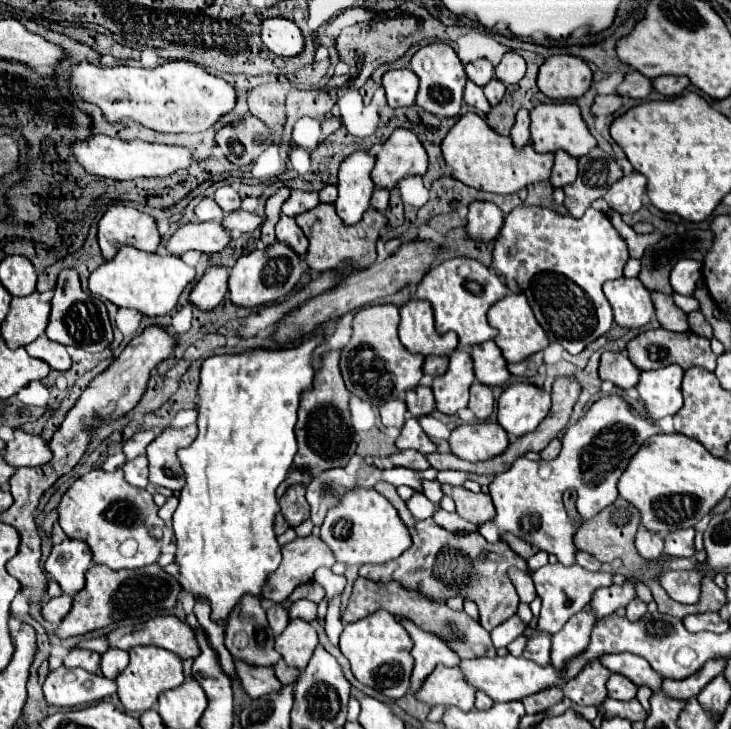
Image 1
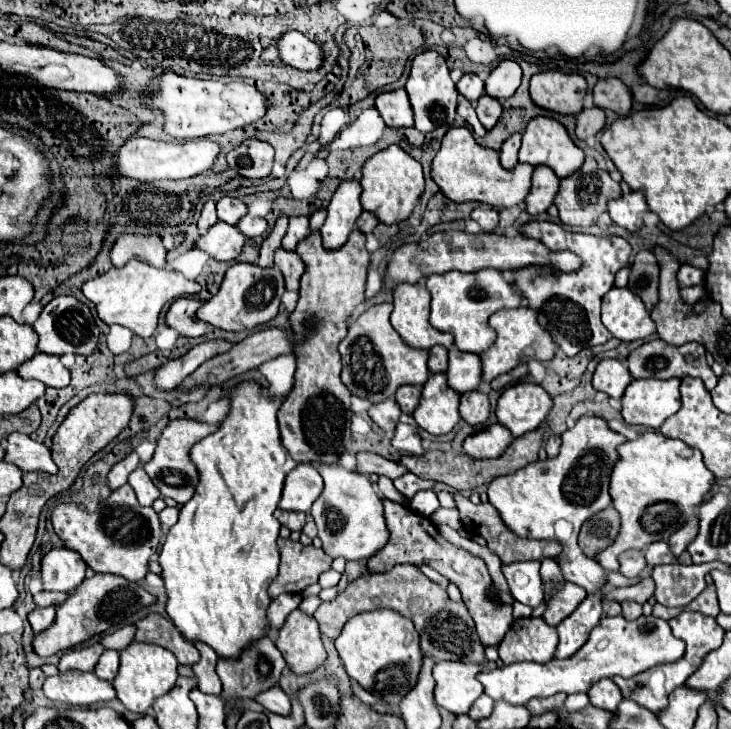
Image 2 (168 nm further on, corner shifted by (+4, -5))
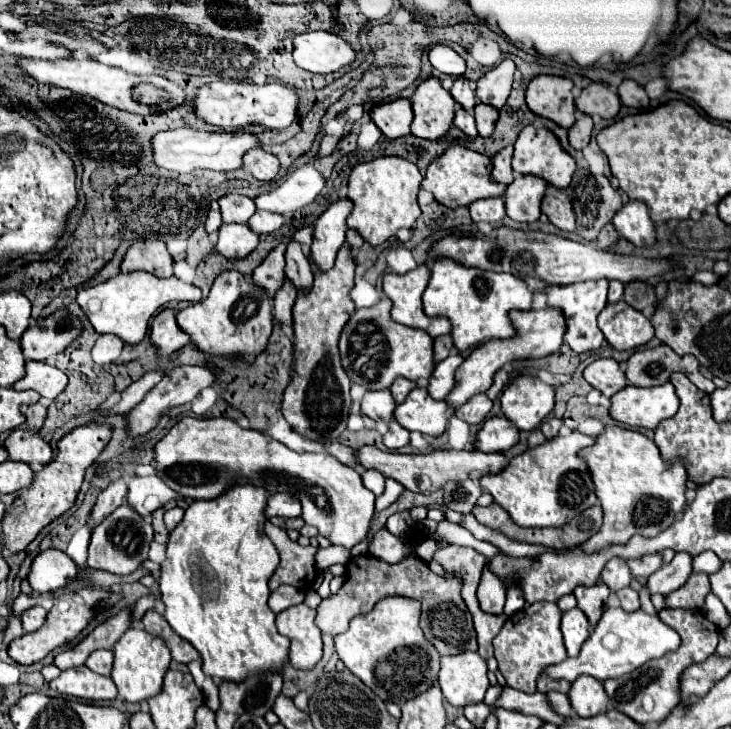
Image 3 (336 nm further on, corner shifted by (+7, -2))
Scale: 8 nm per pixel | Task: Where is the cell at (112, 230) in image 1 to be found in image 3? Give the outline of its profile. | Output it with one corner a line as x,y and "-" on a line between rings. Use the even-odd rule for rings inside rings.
161,239
151,241
137,241
129,247
123,263
123,273
131,271
147,271
157,277
171,277
173,275
173,259

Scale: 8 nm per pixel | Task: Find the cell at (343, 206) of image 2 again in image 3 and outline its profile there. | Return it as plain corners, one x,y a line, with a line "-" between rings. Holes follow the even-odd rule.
339,199
315,221
313,243
307,253
315,269
327,271
333,267
335,255
345,243
345,233
347,233
345,219
349,217
351,207
353,203
349,199

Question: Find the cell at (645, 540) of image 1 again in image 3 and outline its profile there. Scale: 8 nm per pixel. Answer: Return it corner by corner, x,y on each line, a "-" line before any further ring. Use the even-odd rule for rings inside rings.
617,557
607,561
601,571
601,583
605,583
609,591
619,591
627,587
631,583
631,577
629,577
629,569
625,569
625,561

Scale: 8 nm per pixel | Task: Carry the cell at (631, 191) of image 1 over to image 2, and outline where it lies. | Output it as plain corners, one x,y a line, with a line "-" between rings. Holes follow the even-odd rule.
628,192
628,194
622,194
620,198
614,198
614,200
608,202
610,218
618,226
622,226
630,232
640,230
642,216
644,216
646,210
648,210
648,206
646,206
642,192

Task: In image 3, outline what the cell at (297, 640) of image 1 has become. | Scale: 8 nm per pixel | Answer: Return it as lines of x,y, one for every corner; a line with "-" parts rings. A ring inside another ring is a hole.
305,603
293,605
277,615
277,631
291,639
289,661
297,669
313,669
323,655
321,631
315,625
317,611

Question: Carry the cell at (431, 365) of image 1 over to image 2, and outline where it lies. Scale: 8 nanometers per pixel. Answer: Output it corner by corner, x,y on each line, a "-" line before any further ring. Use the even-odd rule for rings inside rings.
434,346
430,348
430,358
428,358
428,370
434,372
446,372
448,368
448,350

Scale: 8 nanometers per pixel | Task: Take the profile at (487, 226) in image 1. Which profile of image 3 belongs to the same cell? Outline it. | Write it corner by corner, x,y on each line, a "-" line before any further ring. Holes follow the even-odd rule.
503,197
479,199
479,201
473,201
469,205
469,211
471,211
471,219
475,223
479,223
479,221
495,223
495,221
501,221
505,217
505,203
503,203

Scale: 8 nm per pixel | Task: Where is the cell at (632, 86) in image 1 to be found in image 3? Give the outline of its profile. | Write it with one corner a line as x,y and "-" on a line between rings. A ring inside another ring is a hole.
591,83
581,89
575,97
575,107
585,115
599,115
603,119
613,119
619,113
621,101
617,93
611,93
603,83

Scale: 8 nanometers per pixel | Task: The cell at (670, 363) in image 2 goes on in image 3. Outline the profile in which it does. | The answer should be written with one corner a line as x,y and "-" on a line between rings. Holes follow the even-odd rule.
659,345
655,349
645,349
645,351
633,353
625,367
625,375
627,375
629,383
635,387
663,385
669,381
671,373
675,373
675,371
685,373
697,389
701,389
705,393
715,391
713,381
701,375
699,361
695,357
689,357
689,355
679,357
667,345

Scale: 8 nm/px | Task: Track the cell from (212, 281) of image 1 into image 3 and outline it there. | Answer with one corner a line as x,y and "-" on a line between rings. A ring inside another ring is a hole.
165,309
153,319
149,341
155,345
159,357
167,357
167,355
179,351
181,347
185,347
189,343
189,337
185,337
185,333
181,333
181,329
175,321
175,313

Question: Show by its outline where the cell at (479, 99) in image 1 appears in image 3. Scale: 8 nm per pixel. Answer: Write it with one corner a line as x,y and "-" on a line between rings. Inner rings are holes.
457,105
457,111
455,111
455,127
461,129
467,137
477,137
477,129
475,129
475,119
471,113
467,113
465,109
461,109

